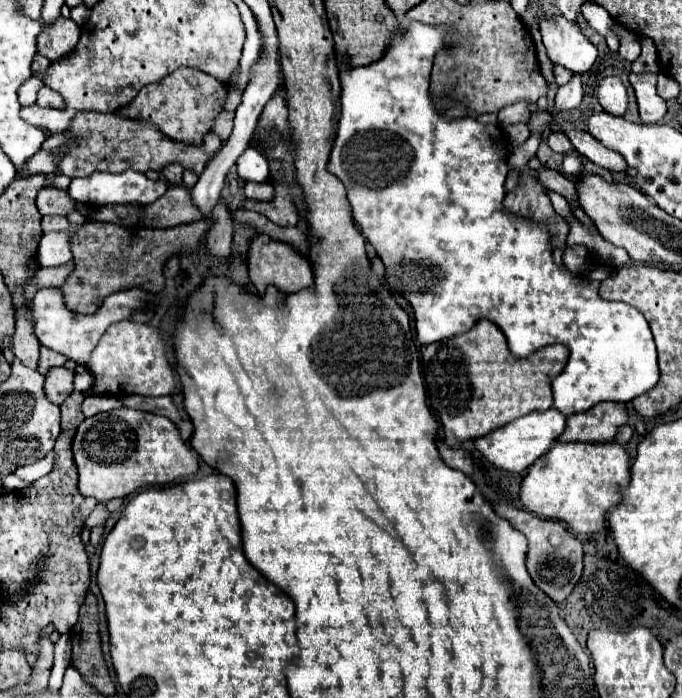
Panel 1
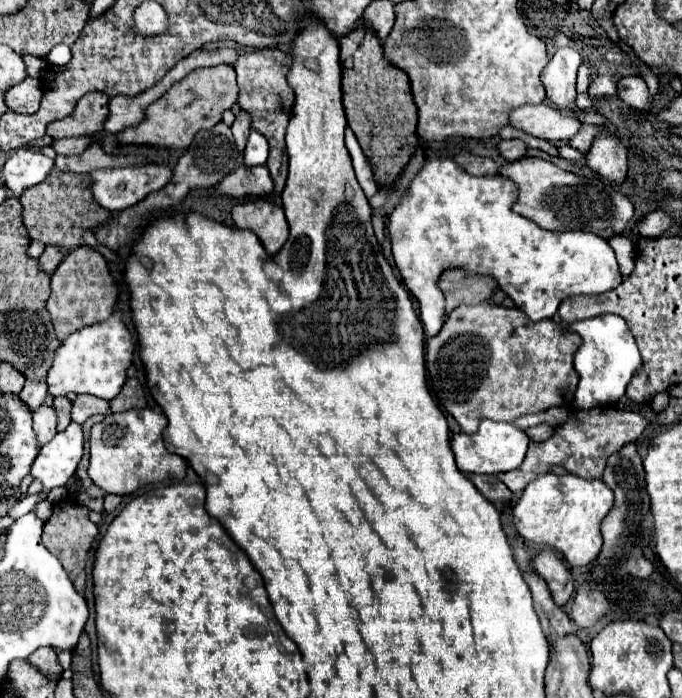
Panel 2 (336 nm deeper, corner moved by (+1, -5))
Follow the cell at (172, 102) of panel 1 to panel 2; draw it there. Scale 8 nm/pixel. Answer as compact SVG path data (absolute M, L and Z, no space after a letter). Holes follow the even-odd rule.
M230 65L196 69L182 81L174 83L174 87L170 87L170 91L166 91L162 99L156 99L146 109L144 121L138 127L128 127L126 131L116 133L116 139L122 145L150 145L168 151L184 151L190 147L198 131L210 129L220 123L222 113L226 109L232 109L232 105L236 103L236 95L236 73Z

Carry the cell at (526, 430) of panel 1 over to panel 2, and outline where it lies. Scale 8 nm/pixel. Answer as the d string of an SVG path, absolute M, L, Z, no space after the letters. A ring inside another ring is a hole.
M484 419L474 435L458 433L452 439L452 453L456 455L456 465L464 473L484 473L484 475L496 475L514 471L522 465L522 459L528 451L530 437L524 429L516 427L514 423L496 423L490 419Z

